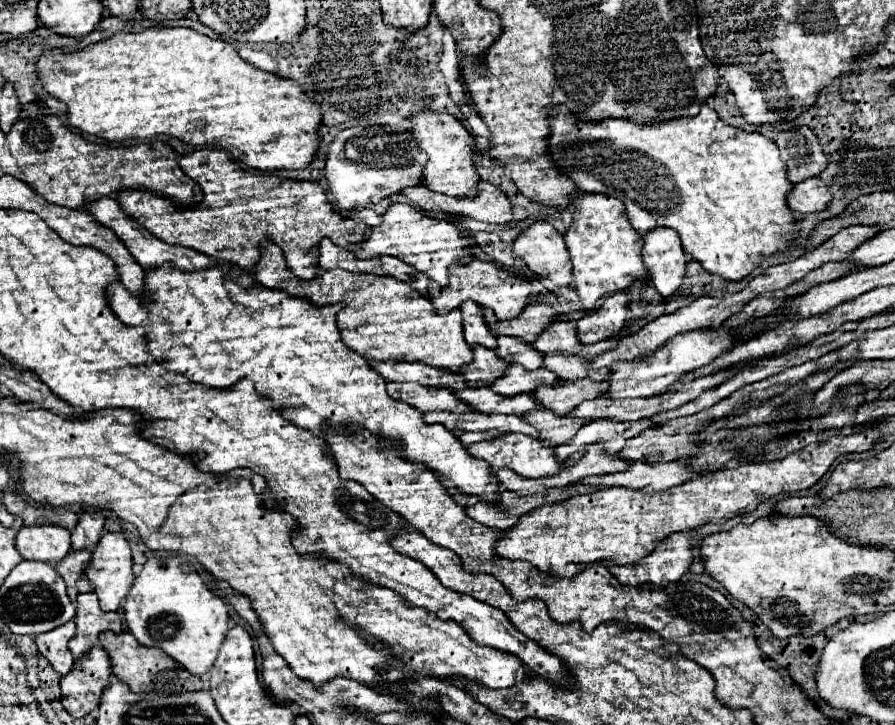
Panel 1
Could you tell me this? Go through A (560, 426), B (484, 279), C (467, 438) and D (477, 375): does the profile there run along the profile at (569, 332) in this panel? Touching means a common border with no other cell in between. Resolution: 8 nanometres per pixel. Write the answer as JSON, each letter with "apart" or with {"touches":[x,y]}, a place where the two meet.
{"A":"apart","B":"apart","C":"apart","D":"apart"}

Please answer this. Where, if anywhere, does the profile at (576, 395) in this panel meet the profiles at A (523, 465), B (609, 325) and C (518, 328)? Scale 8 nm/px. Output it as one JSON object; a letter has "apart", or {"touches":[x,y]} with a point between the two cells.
{"A":"apart","B":"apart","C":"apart"}

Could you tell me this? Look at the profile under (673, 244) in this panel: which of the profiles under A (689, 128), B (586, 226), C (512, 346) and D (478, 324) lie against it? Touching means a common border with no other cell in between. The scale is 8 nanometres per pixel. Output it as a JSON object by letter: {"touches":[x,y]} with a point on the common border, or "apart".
{"A":{"touches":[675,231]},"B":{"touches":[642,259]},"C":"apart","D":"apart"}

